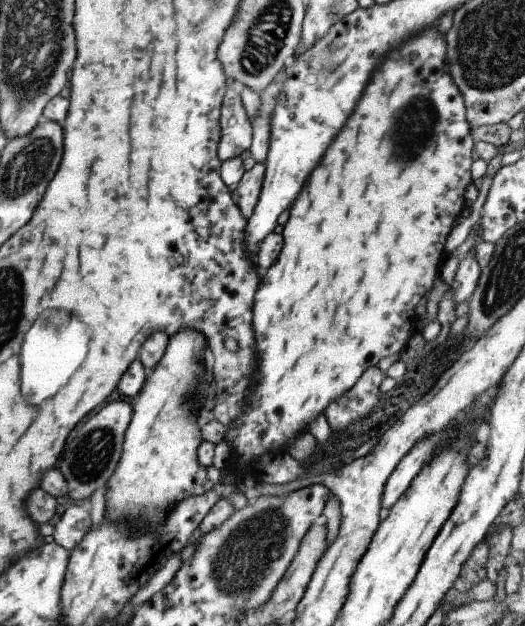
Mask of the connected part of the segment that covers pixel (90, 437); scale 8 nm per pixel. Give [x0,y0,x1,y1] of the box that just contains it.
[58,400,132,504]

